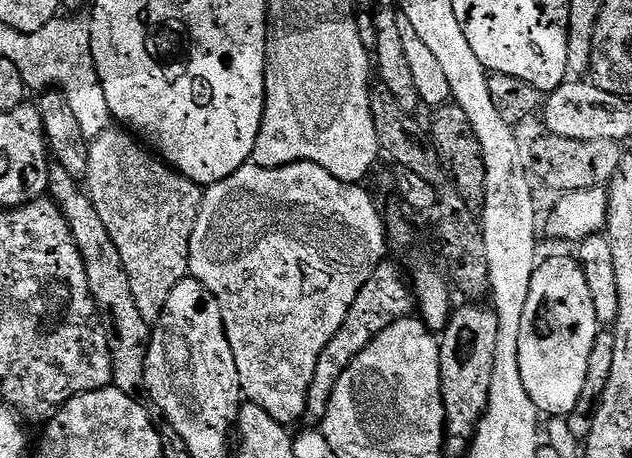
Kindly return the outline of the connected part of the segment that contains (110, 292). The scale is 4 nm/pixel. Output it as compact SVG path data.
M58 165L50 166L47 195L64 213L81 256L85 258L93 300L97 303L99 318L109 336L113 362L112 386L134 397L144 396L151 325L143 321L143 313L139 313L139 305L135 305L135 293L131 293L131 281L127 277L127 269L123 269L123 257L119 257L119 249L115 249L115 241L111 241L107 225L103 225L103 220L99 218L99 209L95 209L88 190L77 177Z

